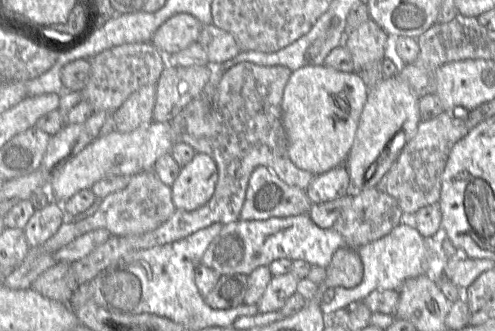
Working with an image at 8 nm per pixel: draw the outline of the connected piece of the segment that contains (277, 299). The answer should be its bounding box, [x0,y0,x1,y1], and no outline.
[256,273,298,313]

